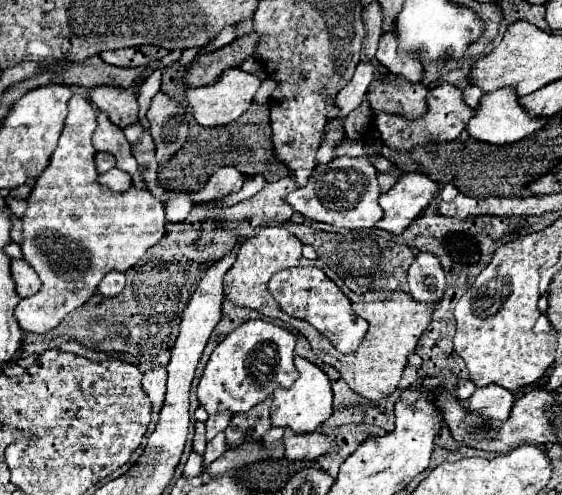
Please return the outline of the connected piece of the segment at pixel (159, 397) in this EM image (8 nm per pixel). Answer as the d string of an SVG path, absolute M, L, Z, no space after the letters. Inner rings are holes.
M166 368L146 372L142 378L142 388L146 390L146 394L150 398L152 414L160 412L162 402L164 402L164 394L166 394Z

